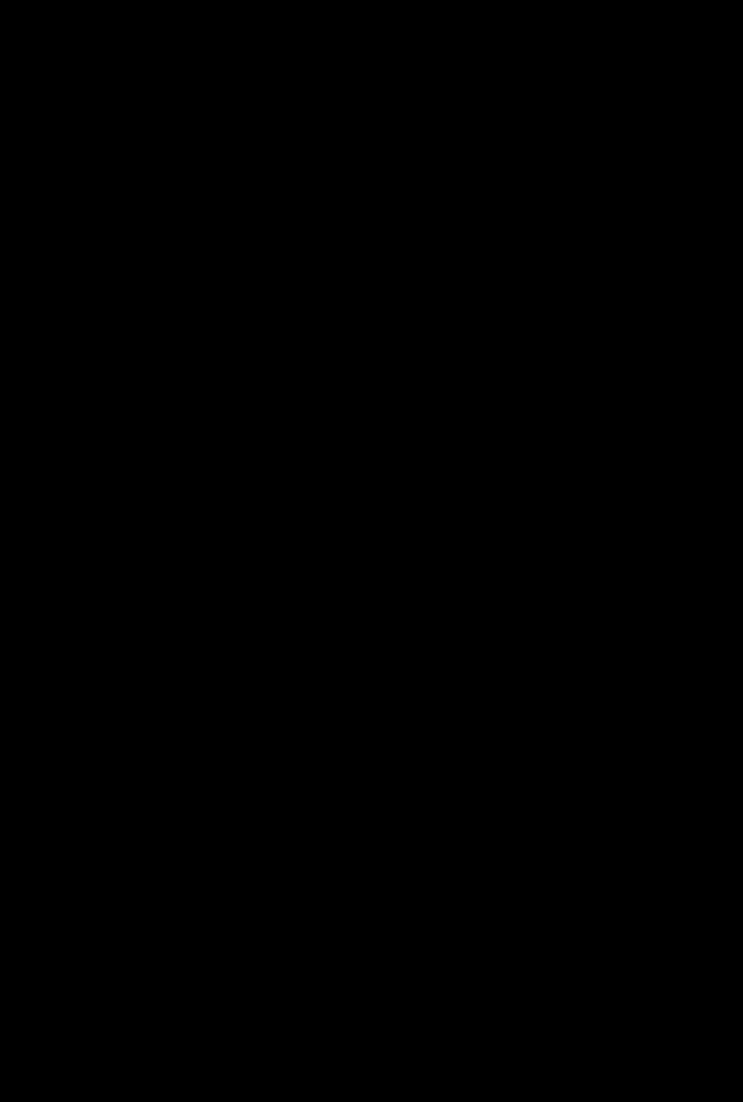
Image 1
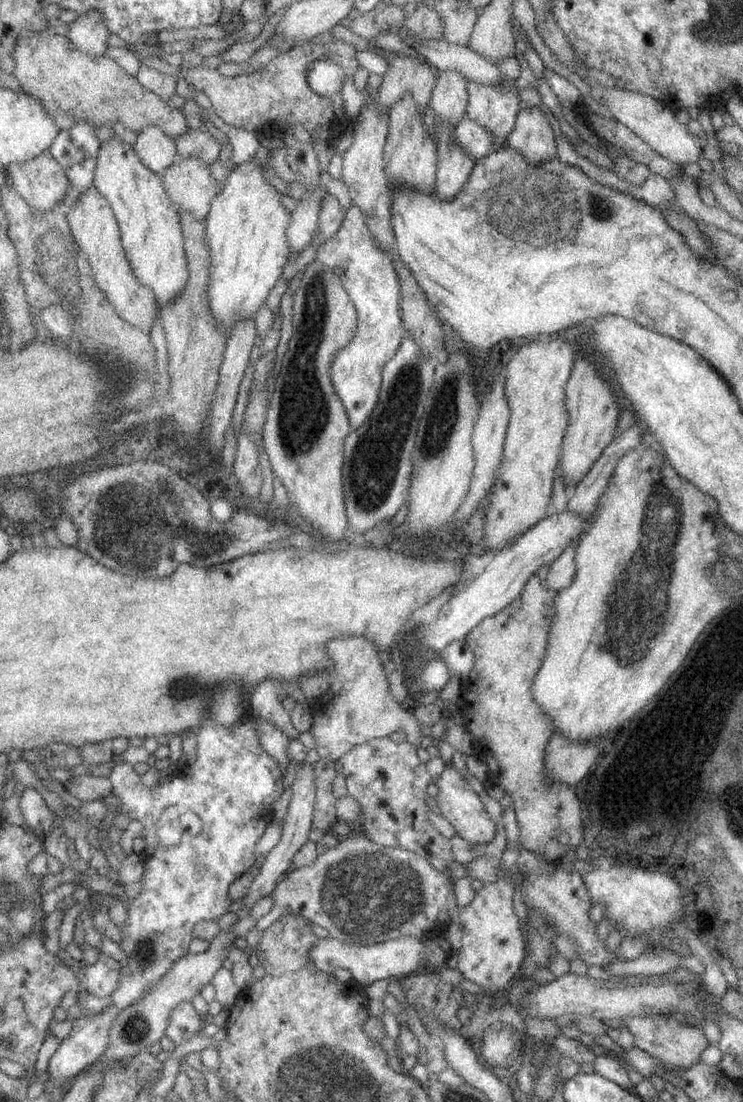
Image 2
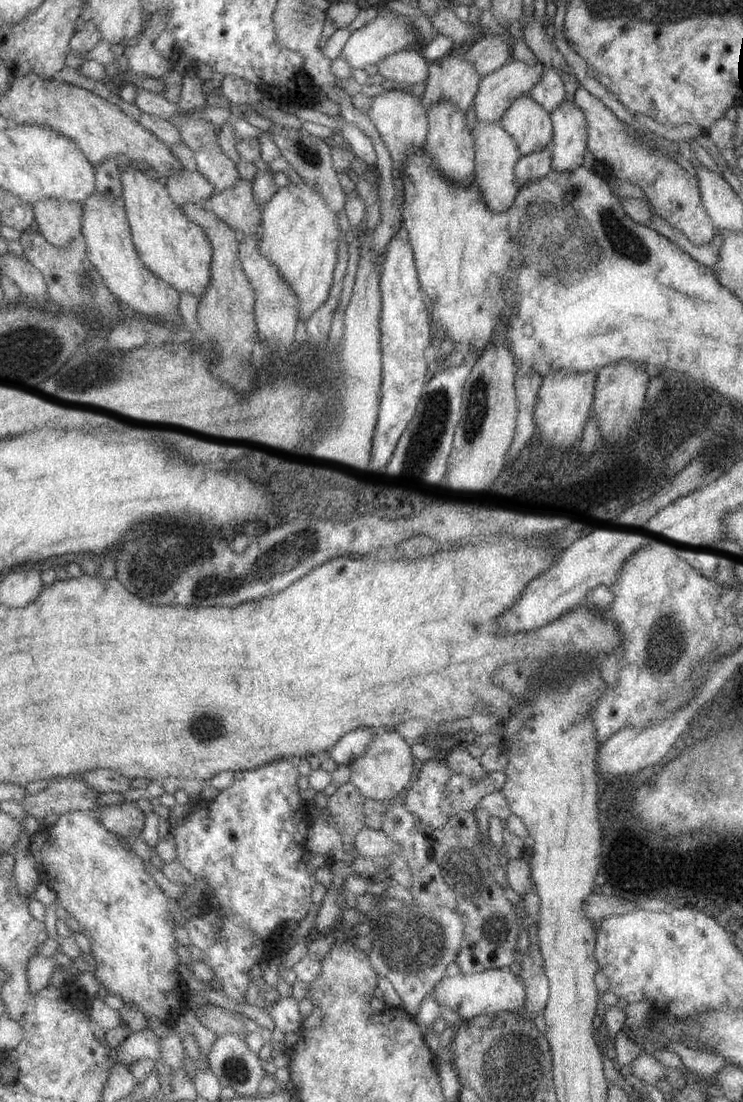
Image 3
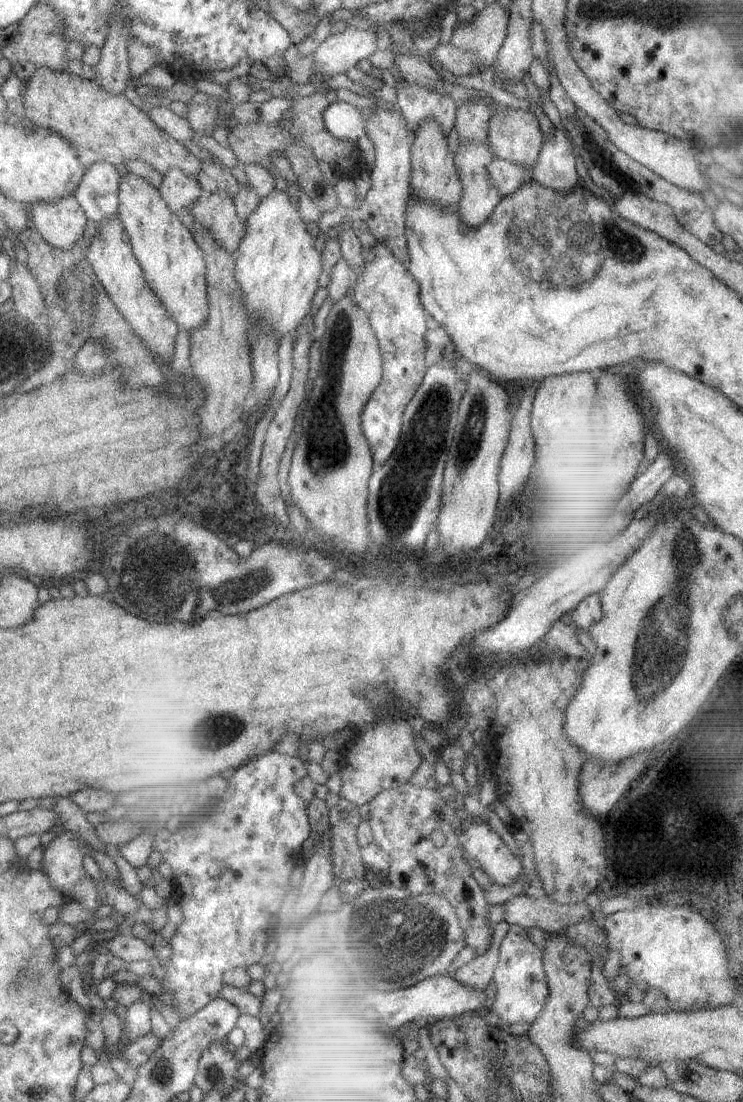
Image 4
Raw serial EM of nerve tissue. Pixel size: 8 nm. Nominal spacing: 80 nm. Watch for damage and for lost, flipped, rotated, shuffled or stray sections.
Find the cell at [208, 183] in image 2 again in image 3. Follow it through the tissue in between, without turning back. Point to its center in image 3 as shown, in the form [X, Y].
[237, 206]

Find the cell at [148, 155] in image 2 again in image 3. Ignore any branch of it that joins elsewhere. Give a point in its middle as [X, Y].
[192, 187]

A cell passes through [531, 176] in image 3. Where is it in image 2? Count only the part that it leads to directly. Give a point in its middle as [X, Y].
[477, 141]

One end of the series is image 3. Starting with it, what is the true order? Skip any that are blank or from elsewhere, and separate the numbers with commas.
3, 4, 2

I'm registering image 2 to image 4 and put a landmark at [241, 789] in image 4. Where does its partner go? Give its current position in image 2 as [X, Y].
[215, 745]

